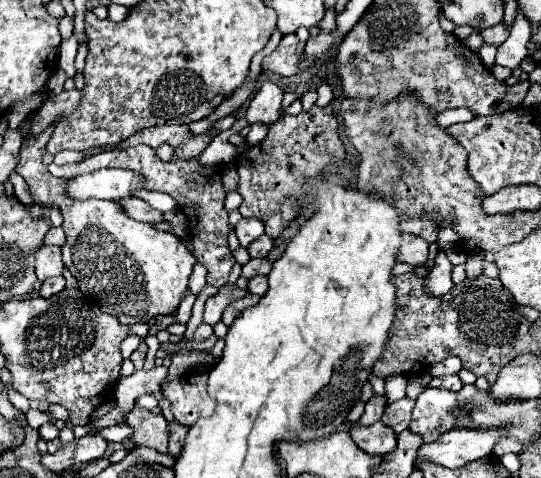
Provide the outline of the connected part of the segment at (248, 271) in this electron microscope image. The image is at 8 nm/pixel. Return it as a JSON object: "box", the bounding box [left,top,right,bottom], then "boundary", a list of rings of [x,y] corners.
{"box":[243,258,273,278],"boundary":[[[251,258],[245,266],[243,266],[243,276],[245,278],[253,278],[257,274],[269,274],[273,268],[273,262],[269,258]]]}

